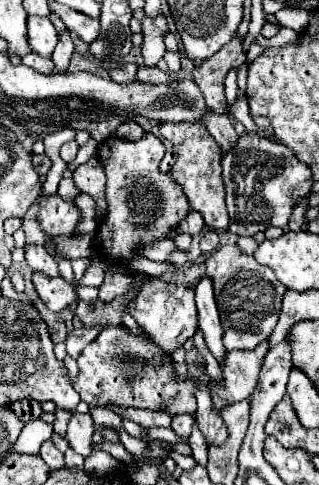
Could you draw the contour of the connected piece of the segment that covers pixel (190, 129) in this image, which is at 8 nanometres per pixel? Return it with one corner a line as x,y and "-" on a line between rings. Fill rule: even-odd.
161,123
159,133
177,149
177,161
171,167
169,175
183,189
191,209
203,215
207,227
227,229
229,215
225,207
225,185
221,177
221,147
217,145
217,141
211,137
203,123

